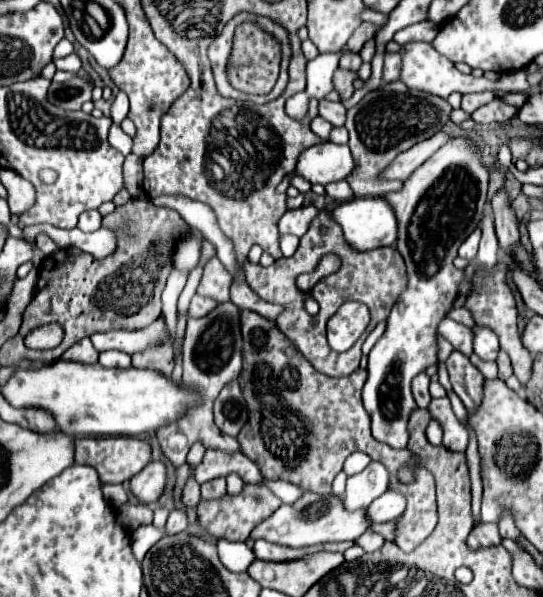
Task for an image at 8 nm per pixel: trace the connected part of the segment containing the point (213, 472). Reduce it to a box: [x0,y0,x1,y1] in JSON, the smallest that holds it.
[196,450,260,484]

